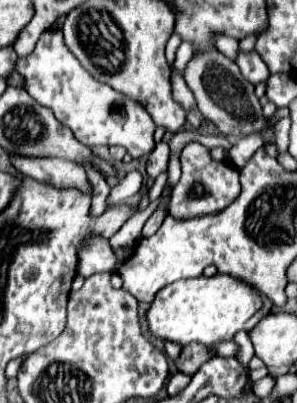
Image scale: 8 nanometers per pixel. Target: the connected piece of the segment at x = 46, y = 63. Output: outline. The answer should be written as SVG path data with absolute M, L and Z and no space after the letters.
M60 30L44 32L34 52L16 62L16 72L26 80L28 94L50 108L84 146L122 146L132 158L148 156L154 150L156 126L150 114L138 102L132 102L82 70L82 64L66 48Z

